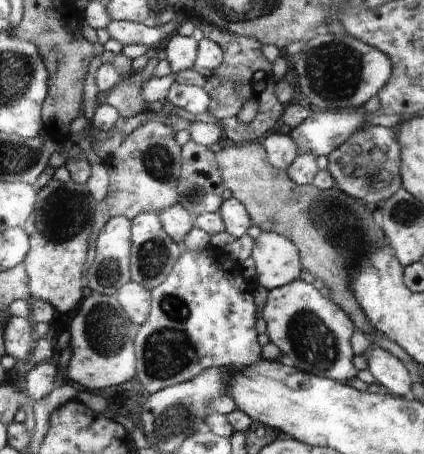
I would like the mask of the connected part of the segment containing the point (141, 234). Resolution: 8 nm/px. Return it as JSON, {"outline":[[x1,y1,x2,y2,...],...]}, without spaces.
{"outline":[[144,212,139,214,133,222,135,225,133,226,134,241,131,275,134,280,138,280,148,290,153,291,158,286,162,286,172,276,176,262,180,262,180,256,184,254,185,245,176,242,168,234,163,219,160,218,158,212]]}

